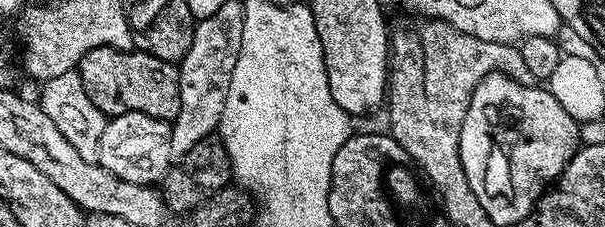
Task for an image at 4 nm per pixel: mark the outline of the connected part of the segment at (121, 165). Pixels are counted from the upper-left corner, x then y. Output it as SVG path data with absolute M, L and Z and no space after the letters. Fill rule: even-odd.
M144 112L113 115L100 136L97 163L112 172L112 176L120 176L120 180L125 182L141 186L161 183L172 165L170 123L144 116Z

